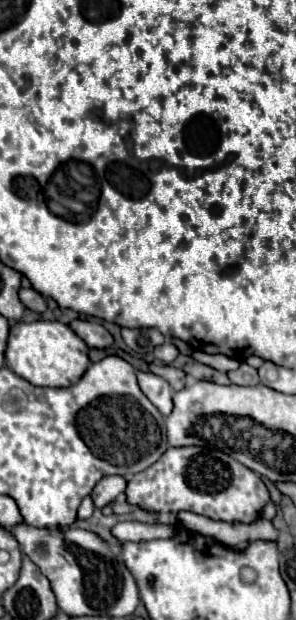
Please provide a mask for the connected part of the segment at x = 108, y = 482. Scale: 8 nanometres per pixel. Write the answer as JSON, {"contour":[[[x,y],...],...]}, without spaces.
{"contour":[[[104,476],[92,490],[92,500],[98,508],[110,504],[116,500],[118,494],[122,494],[126,488],[124,476]]]}

